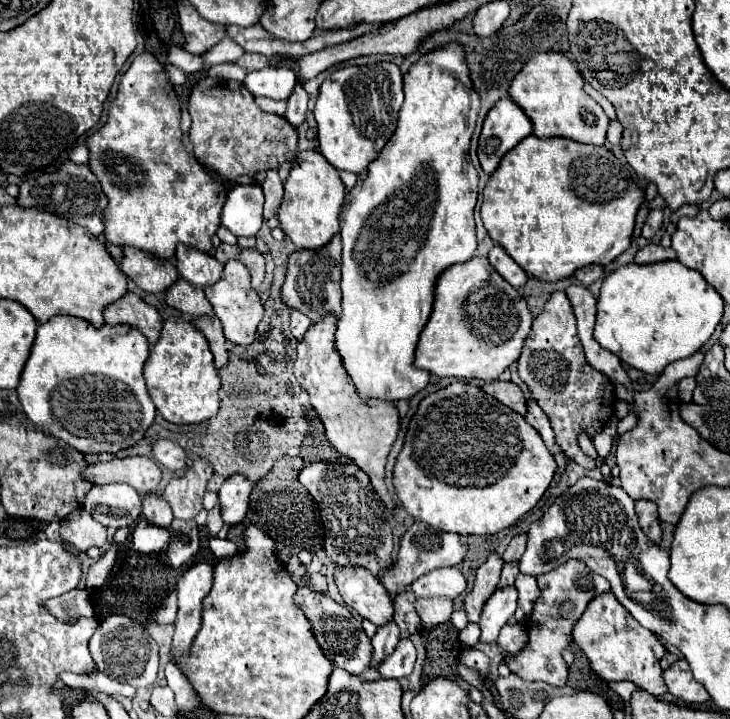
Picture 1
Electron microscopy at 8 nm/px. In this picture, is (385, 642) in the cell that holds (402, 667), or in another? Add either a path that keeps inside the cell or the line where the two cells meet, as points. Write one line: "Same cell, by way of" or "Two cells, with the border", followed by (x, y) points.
Two cells, with the border (377, 668), (388, 655), (391, 655), (396, 650), (401, 640)

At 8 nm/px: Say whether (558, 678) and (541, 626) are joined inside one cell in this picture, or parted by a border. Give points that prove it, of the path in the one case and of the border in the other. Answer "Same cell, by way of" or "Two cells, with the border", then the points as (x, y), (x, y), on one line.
Same cell, by way of (554, 652)

